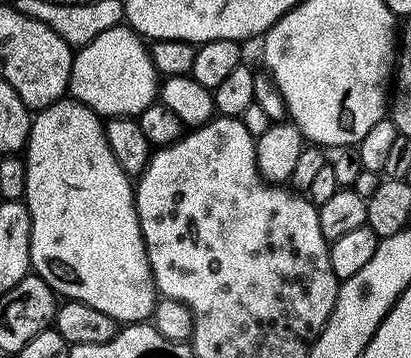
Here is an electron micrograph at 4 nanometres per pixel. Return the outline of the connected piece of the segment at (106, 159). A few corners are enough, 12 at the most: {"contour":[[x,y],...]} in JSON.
{"contour":[[75,98],[32,117],[31,271],[118,322],[158,293],[134,184]]}

